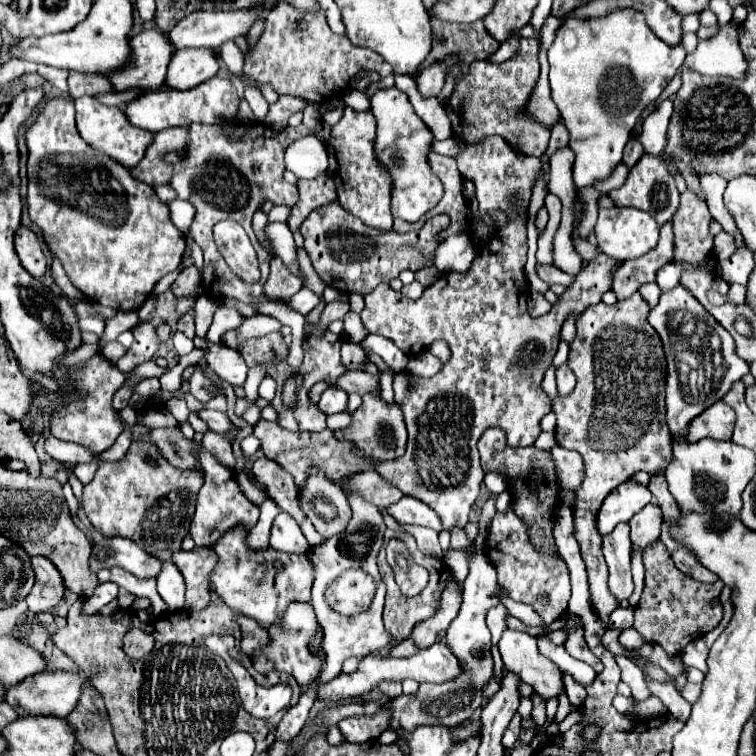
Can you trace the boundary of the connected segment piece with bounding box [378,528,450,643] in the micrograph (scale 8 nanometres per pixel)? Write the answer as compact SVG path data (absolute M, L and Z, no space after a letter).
M387 528L385 531L386 535L383 539L383 544L378 554L378 569L380 569L380 575L382 575L382 581L386 583L386 605L384 605L384 625L388 627L388 631L390 631L390 635L400 643L402 639L408 639L408 635L410 635L410 631L412 631L412 627L416 625L416 623L420 623L422 619L428 619L430 615L434 615L436 613L436 609L438 609L438 603L436 601L440 601L440 593L442 593L442 589L444 589L444 583L446 583L446 579L450 577L450 571L444 567L444 563L440 561L440 559L424 559L424 567L428 569L428 573L430 573L430 581L428 581L428 585L426 585L426 589L422 591L422 597L404 597L404 595L400 595L400 591L398 591L398 585L396 585L396 581L392 579L392 569L390 569L390 565L386 563L386 544L391 538L396 537L396 532Z

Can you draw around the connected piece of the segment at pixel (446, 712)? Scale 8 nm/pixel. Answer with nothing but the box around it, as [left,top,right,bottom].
[384,527,498,733]

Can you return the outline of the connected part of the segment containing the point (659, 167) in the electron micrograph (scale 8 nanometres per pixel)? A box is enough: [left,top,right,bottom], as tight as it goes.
[608,153,680,225]

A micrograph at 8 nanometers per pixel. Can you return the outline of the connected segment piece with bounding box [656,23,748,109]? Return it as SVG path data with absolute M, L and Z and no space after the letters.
M732 23L722 25L714 37L700 41L696 51L684 59L674 78L656 100L656 109L662 101L677 93L681 86L683 69L692 69L708 77L744 79L746 67L748 63L744 59L744 53L740 51L736 27Z

